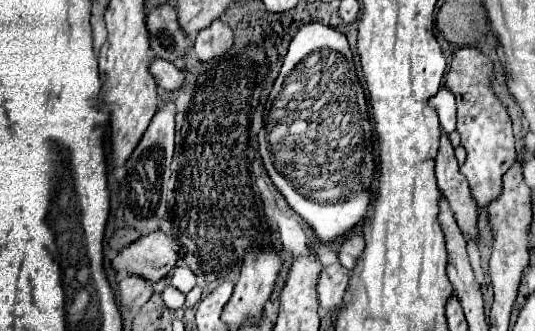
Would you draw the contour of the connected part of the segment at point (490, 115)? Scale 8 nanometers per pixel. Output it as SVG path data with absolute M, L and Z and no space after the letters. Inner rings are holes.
M465 46L455 50L451 70L445 78L445 86L457 98L457 132L461 134L461 144L467 150L467 162L461 166L461 174L467 178L479 208L485 208L501 192L501 178L515 162L515 136L511 118L491 88L491 76L493 62L477 48Z

